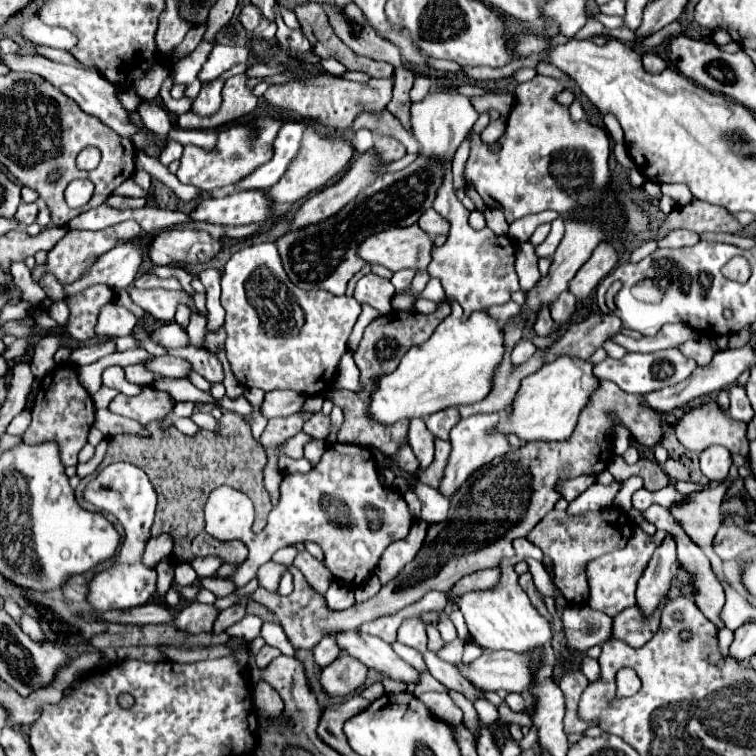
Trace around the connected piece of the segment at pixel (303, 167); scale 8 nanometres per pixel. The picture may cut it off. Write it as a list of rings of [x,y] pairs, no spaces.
[[[309,125],[305,129],[305,137],[301,141],[301,153],[297,155],[297,161],[293,161],[293,165],[289,165],[285,177],[281,177],[281,181],[277,185],[273,185],[273,189],[269,189],[271,199],[275,203],[295,203],[299,199],[313,195],[315,191],[325,189],[331,179],[345,173],[353,155],[355,155],[355,147],[351,143],[347,143],[345,139],[339,139],[339,137],[321,135],[315,129],[315,125]]]

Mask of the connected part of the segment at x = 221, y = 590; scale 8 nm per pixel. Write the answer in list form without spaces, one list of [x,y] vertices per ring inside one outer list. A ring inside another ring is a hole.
[[[209,577],[209,581],[201,581],[201,585],[213,591],[217,597],[225,597],[237,589],[237,585],[225,577]]]

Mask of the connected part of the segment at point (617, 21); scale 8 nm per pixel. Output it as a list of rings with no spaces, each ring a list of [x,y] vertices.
[[[597,13],[597,15],[587,15],[587,19],[595,19],[595,21],[603,23],[607,29],[623,29],[623,27],[625,27],[623,17],[611,17],[611,15]]]

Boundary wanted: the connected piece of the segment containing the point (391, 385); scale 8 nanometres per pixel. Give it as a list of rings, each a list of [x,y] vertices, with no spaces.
[[[430,279],[415,301],[421,298],[435,303],[447,302],[451,305],[451,315],[439,323],[435,333],[425,343],[411,347],[391,375],[381,377],[369,405],[369,415],[385,425],[391,425],[399,419],[429,417],[431,413],[447,407],[471,405],[485,399],[493,389],[497,367],[505,355],[505,337],[501,337],[497,319],[477,311],[469,317],[469,321],[463,323],[461,307],[456,301],[447,298],[437,279]]]

